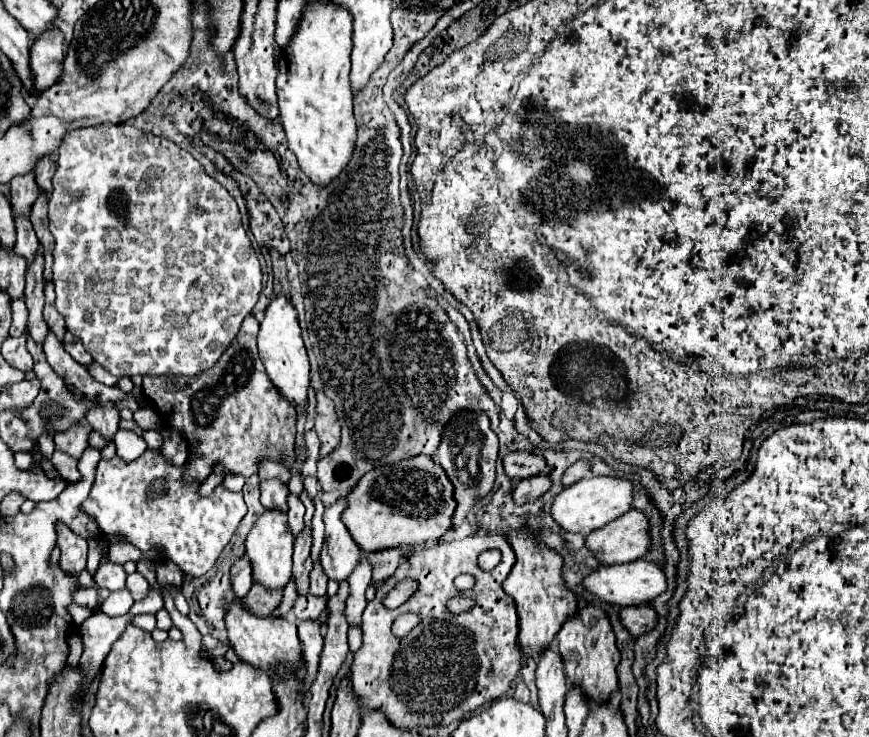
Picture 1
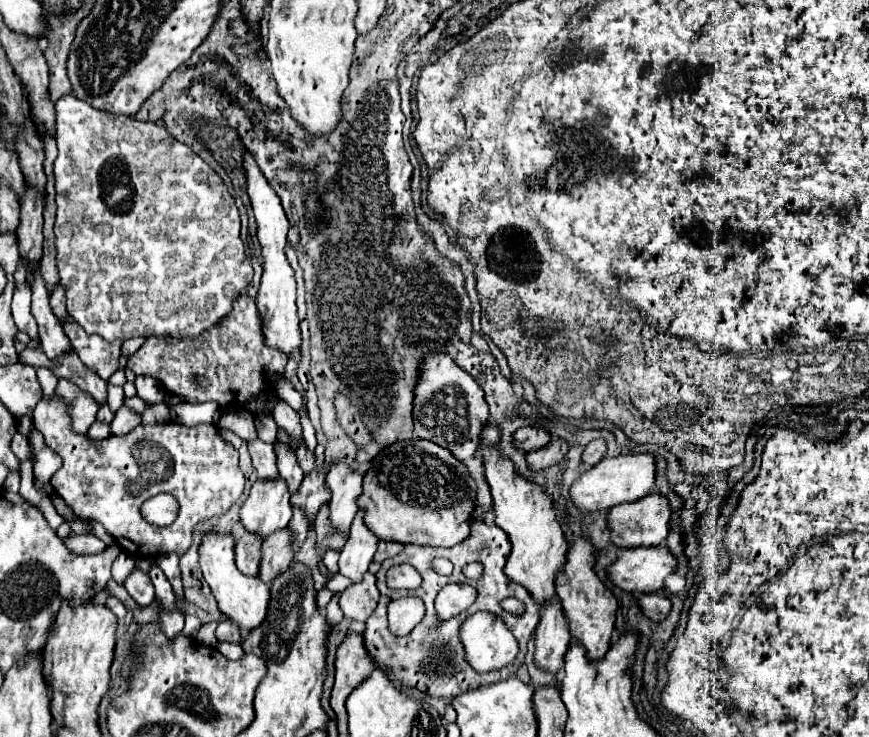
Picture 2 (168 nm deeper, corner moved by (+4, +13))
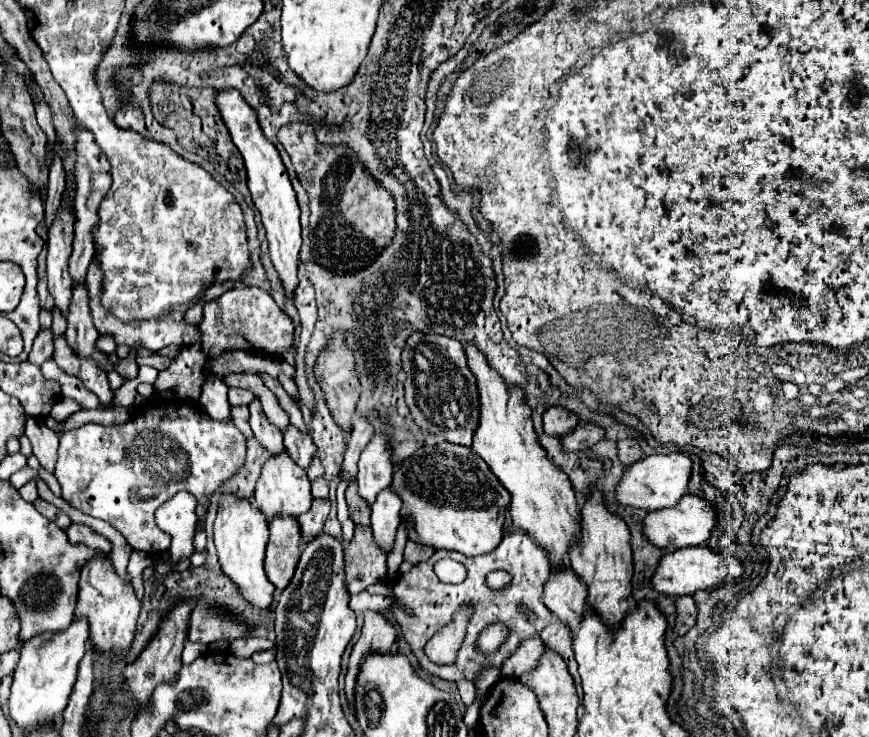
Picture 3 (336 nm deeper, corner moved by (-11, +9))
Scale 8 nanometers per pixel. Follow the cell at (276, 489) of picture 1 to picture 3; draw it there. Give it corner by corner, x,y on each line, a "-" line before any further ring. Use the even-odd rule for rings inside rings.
258,397
250,403
250,427
254,431
254,437
264,445
264,449
270,455
280,455
284,453
284,443
282,443
282,433
266,419
262,413

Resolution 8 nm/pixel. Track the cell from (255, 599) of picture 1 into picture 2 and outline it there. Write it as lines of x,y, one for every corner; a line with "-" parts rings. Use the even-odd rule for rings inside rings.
289,527
279,529
277,533
271,533
263,541
263,559
259,567
259,579
265,583
271,583
277,573
283,573
289,569
289,563
293,561
293,533

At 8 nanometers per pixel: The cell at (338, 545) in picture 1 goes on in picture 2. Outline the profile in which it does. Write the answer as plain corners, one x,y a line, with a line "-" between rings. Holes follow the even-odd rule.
335,463
327,475
327,485
331,489
331,523
335,529
349,533
351,521
359,511
357,497
363,489
363,475
347,463

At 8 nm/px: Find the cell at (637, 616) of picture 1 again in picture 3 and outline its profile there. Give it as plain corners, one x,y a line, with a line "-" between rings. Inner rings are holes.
690,595
676,599
676,633
684,635
696,621
696,603

